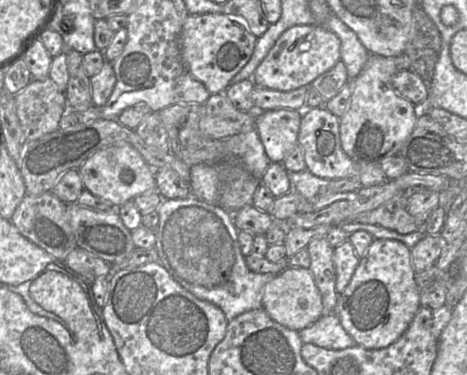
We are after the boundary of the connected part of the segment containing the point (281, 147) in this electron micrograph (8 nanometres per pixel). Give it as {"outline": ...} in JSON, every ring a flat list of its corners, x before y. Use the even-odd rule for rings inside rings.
{"outline":[[289,109,258,110,253,127,271,162,282,162,297,146,302,111]]}

